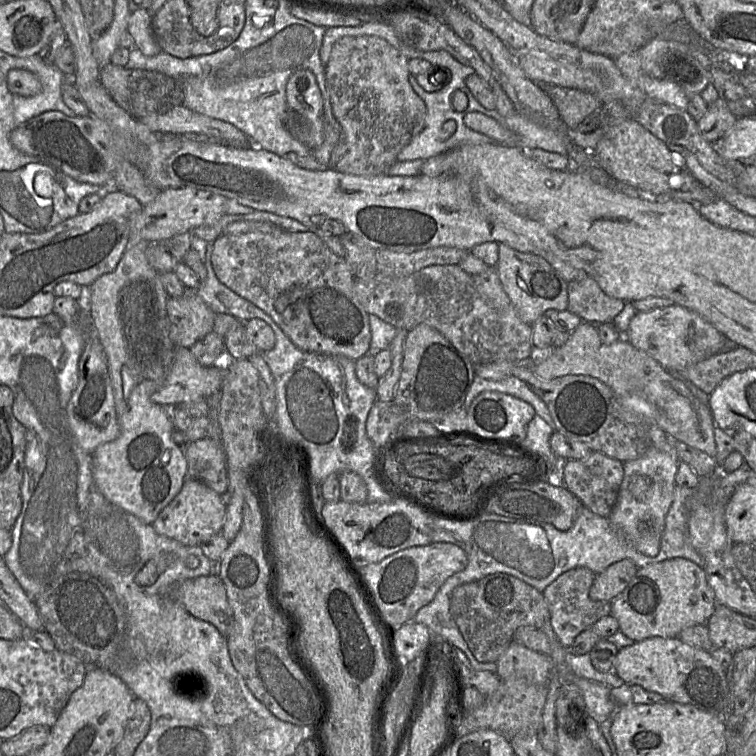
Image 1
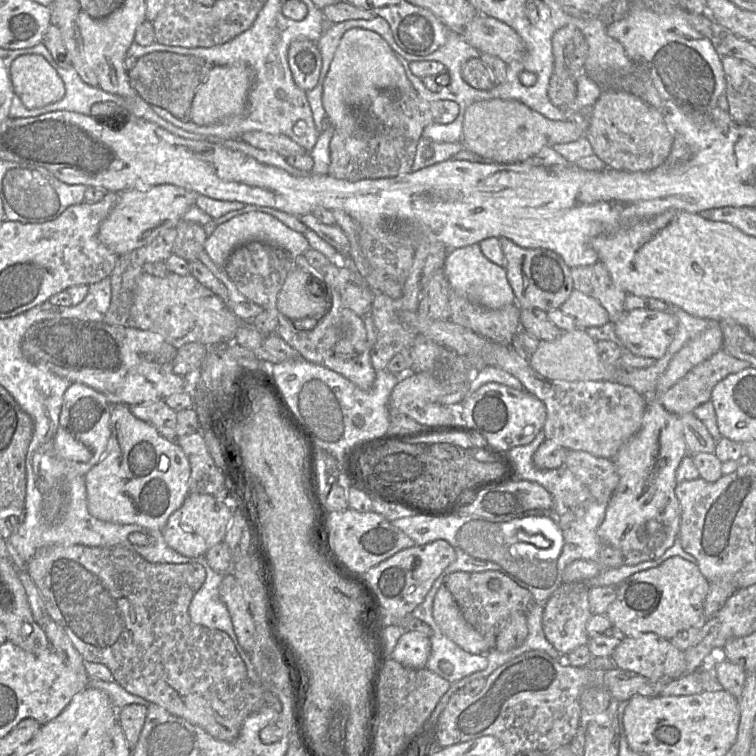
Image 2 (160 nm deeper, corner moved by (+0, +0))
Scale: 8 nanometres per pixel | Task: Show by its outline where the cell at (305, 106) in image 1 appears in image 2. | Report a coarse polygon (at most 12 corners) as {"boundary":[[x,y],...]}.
{"boundary":[[292,42],[288,63],[299,88],[317,85],[322,58],[316,43]]}

